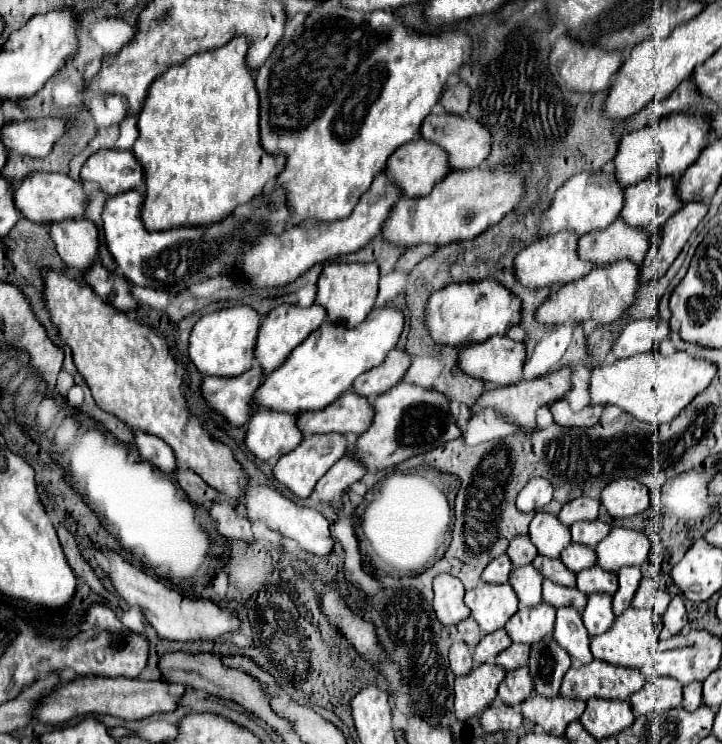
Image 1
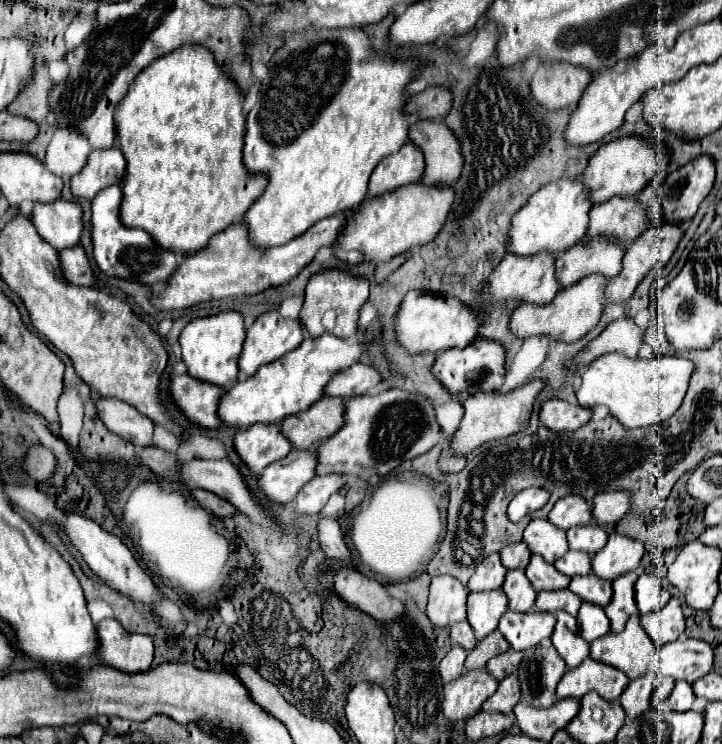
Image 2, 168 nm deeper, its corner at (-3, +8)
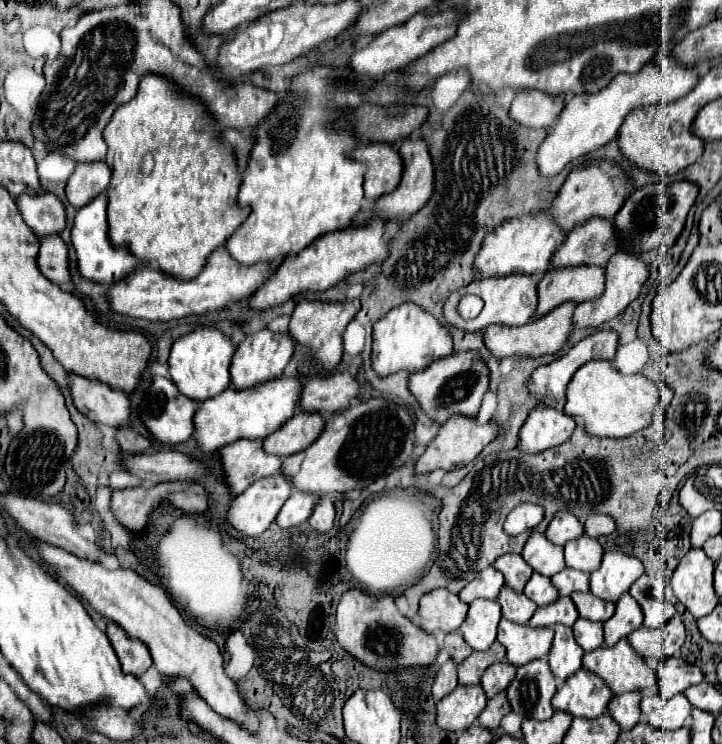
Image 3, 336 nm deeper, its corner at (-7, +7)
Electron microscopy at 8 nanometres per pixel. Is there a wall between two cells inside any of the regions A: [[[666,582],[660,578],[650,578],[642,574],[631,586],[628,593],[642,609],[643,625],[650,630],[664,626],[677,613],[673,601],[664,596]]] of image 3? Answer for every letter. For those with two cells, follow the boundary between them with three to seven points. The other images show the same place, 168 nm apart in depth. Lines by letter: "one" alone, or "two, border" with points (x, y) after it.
A: one

